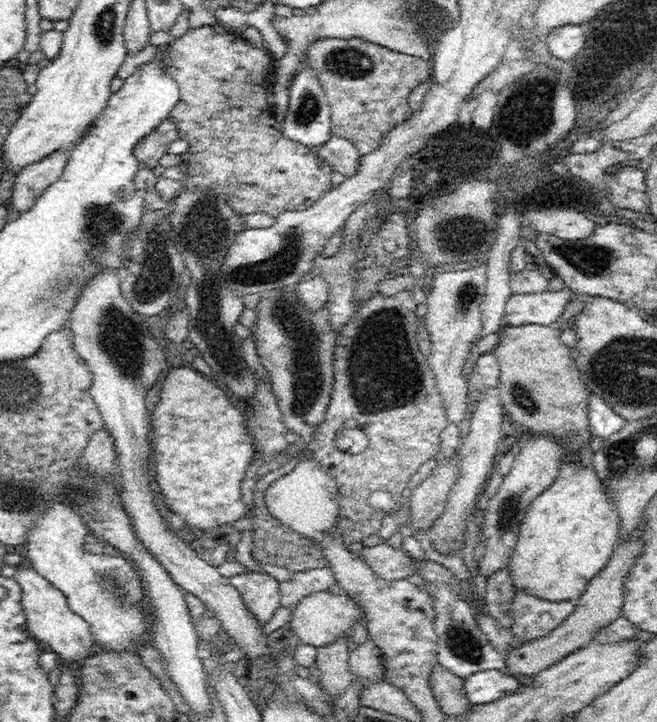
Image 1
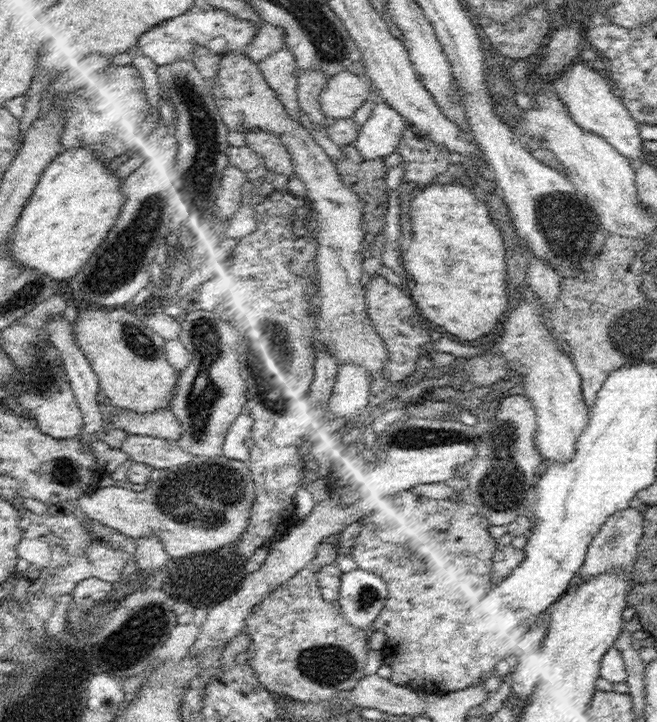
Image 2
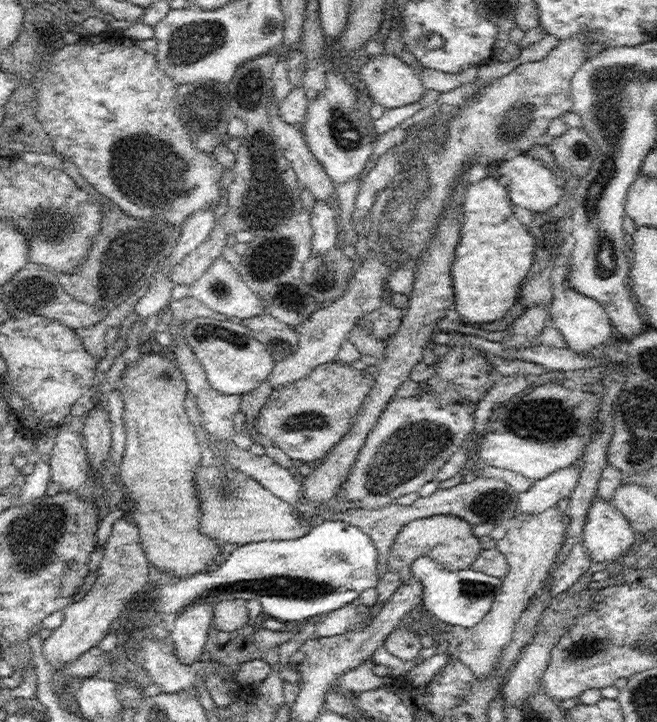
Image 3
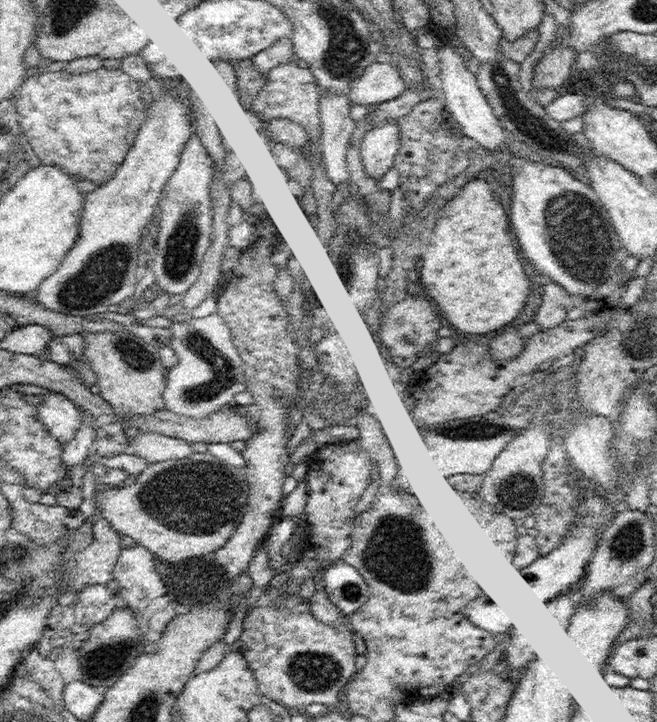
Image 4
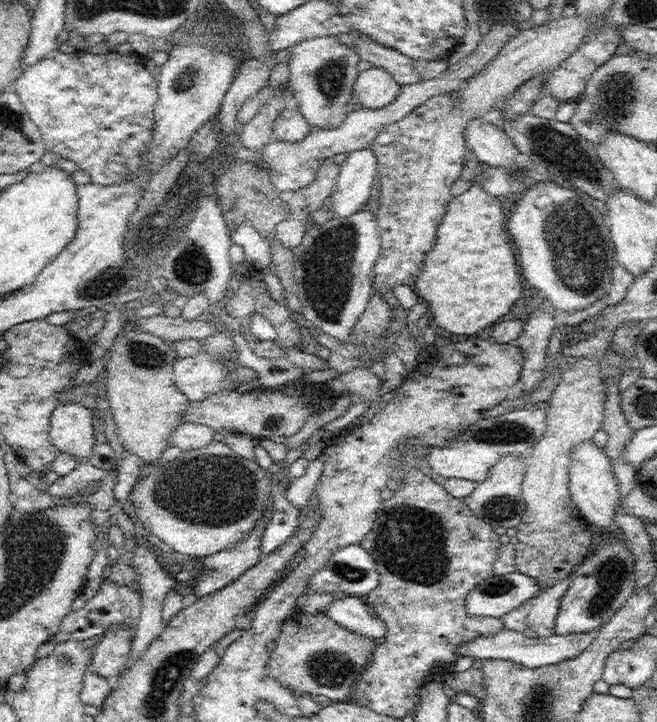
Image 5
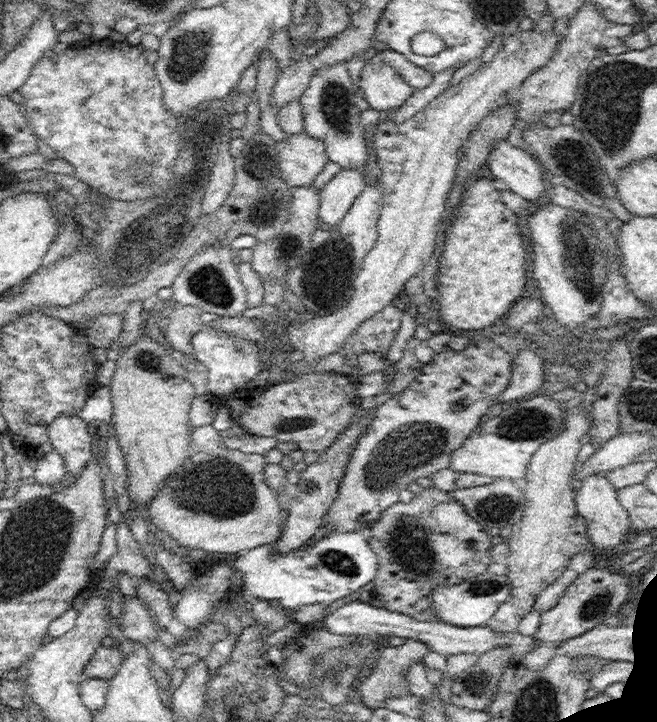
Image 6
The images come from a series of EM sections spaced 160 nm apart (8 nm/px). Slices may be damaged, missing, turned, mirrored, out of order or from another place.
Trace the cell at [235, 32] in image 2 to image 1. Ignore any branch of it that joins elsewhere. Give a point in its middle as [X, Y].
[483, 686]

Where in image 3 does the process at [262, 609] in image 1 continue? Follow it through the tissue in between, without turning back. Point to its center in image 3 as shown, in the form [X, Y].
[324, 217]

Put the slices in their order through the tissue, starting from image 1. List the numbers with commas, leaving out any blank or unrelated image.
1, 2, 4, 5, 6, 3

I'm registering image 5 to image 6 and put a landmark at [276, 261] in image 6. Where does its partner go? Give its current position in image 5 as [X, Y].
[276, 261]

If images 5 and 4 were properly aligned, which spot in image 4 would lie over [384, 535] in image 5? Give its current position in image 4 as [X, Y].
[371, 544]

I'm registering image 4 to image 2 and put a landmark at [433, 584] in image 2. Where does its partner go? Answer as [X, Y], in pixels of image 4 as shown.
[414, 591]

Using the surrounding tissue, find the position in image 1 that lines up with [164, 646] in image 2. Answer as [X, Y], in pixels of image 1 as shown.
[505, 86]

